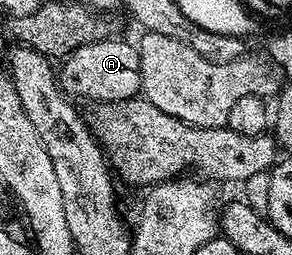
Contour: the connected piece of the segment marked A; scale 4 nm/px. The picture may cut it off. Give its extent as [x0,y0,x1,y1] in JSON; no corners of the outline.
[58,38,141,104]

